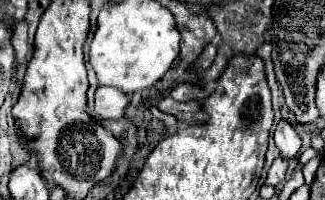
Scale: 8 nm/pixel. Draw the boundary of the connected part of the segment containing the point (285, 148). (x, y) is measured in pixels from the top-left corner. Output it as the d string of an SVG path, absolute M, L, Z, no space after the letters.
M280 120L274 132L274 142L280 148L280 154L284 158L294 158L300 152L300 136L294 130L294 124L288 120Z

